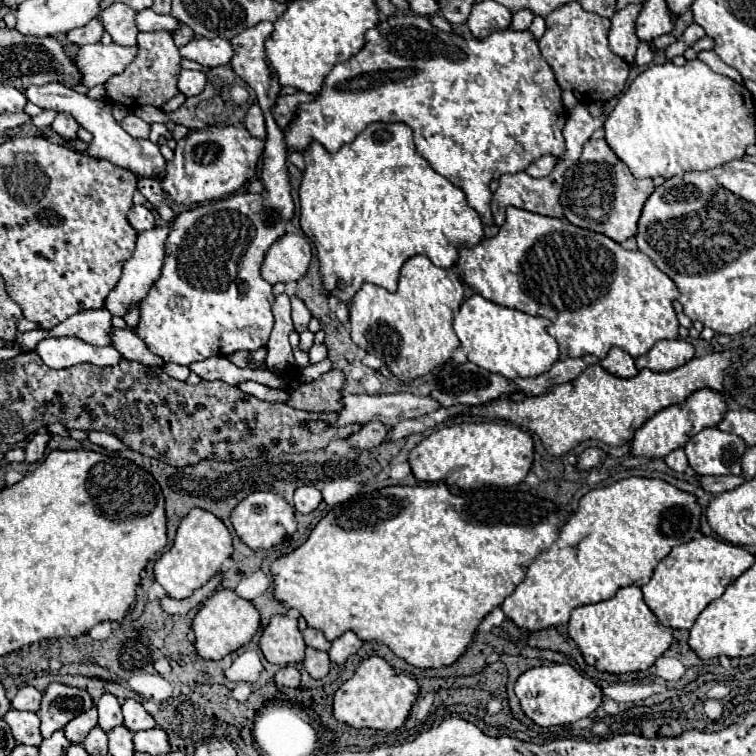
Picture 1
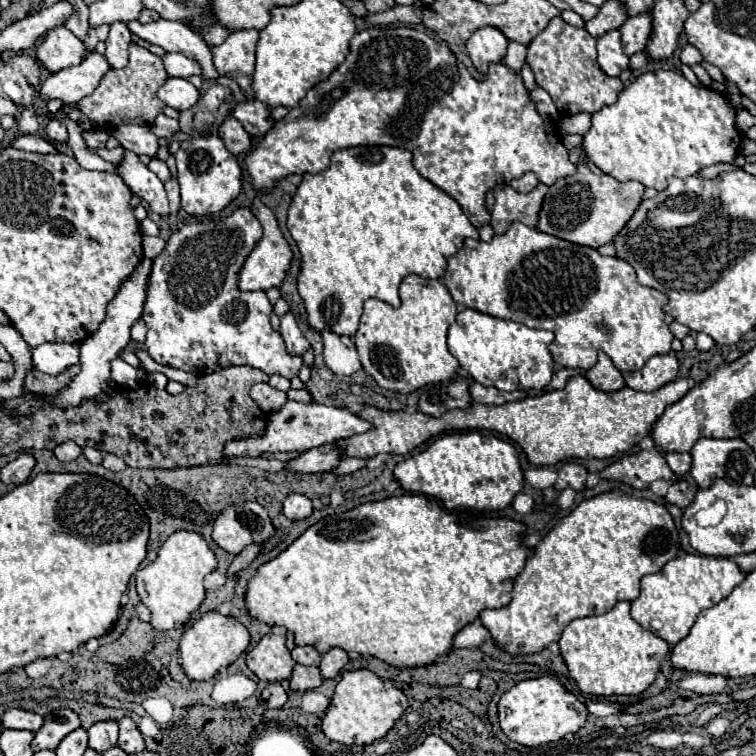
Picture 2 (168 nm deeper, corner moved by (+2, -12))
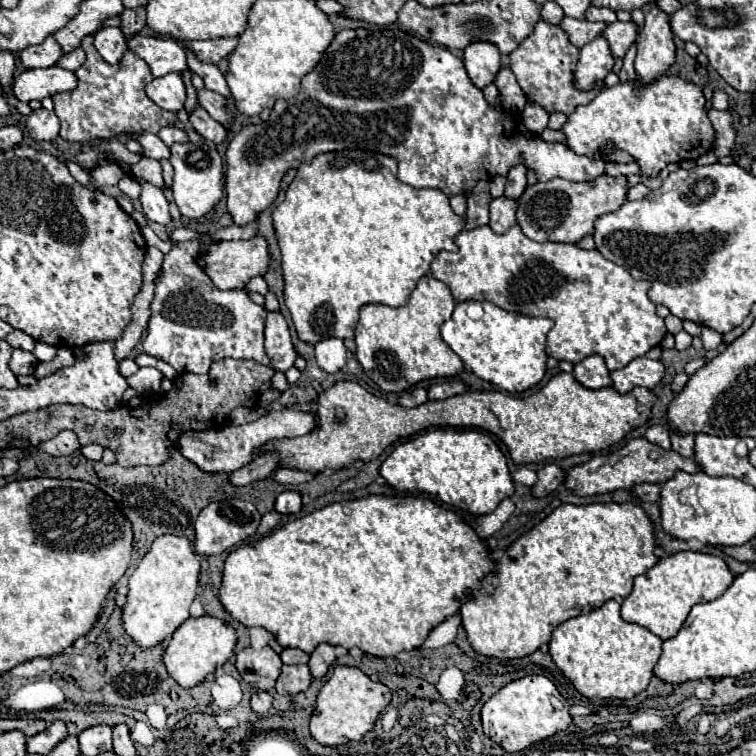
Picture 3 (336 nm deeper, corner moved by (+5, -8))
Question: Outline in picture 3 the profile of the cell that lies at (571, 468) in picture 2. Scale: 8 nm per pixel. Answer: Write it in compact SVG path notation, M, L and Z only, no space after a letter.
M546 464L540 472L538 472L538 482L534 484L532 492L534 496L548 496L550 492L554 492L558 486L562 486L566 480L566 472L556 466L556 464Z

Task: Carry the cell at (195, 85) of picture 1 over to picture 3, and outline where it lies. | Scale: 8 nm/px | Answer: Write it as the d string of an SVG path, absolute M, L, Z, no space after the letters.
M166 74L162 78L154 78L146 86L146 94L152 102L170 112L182 110L186 102L186 86L180 74Z

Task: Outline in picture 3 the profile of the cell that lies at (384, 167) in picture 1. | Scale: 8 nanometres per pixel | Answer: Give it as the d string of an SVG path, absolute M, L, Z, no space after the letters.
M340 150L340 152L326 152L318 154L310 164L302 164L298 168L296 178L286 190L286 198L282 204L278 204L272 212L274 228L278 236L278 244L282 250L282 270L284 270L284 302L292 314L298 338L310 344L316 344L318 340L336 336L336 338L352 338L356 320L358 320L358 308L370 302L386 304L386 306L402 306L404 296L410 294L410 290L416 286L416 282L430 272L430 264L442 250L456 250L454 236L464 230L464 218L454 214L450 208L450 200L442 190L436 188L412 188L410 184L404 184L396 178L398 162L392 156L378 154L378 152L364 152L364 150Z

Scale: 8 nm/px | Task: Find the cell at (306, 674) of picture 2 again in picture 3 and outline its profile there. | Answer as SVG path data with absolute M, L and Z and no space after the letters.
M306 664L300 666L284 666L280 678L276 680L276 690L280 694L298 694L304 692L312 682L310 668Z

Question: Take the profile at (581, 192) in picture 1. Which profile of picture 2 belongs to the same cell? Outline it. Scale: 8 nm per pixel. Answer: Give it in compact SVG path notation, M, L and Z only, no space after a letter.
M579 164L573 176L561 178L549 186L539 212L537 230L579 246L599 248L613 242L617 232L629 222L641 204L643 190L645 186L641 182L619 182L609 174L593 174L587 166Z

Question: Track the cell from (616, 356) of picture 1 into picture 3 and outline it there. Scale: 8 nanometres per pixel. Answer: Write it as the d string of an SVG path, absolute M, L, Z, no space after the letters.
M588 356L584 358L582 362L578 362L574 366L574 378L586 386L586 388L592 388L592 390L598 390L598 388L608 388L612 384L612 378L610 378L610 370L606 368L606 362L602 356Z

